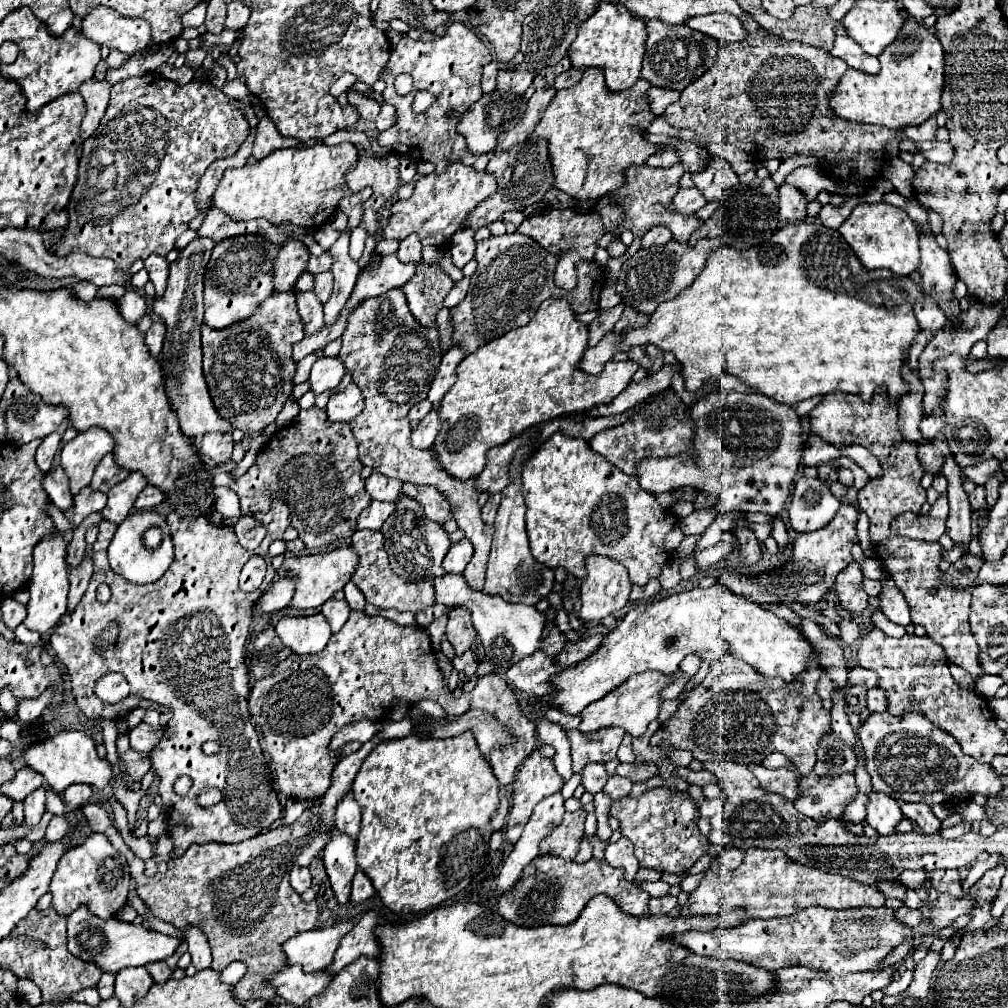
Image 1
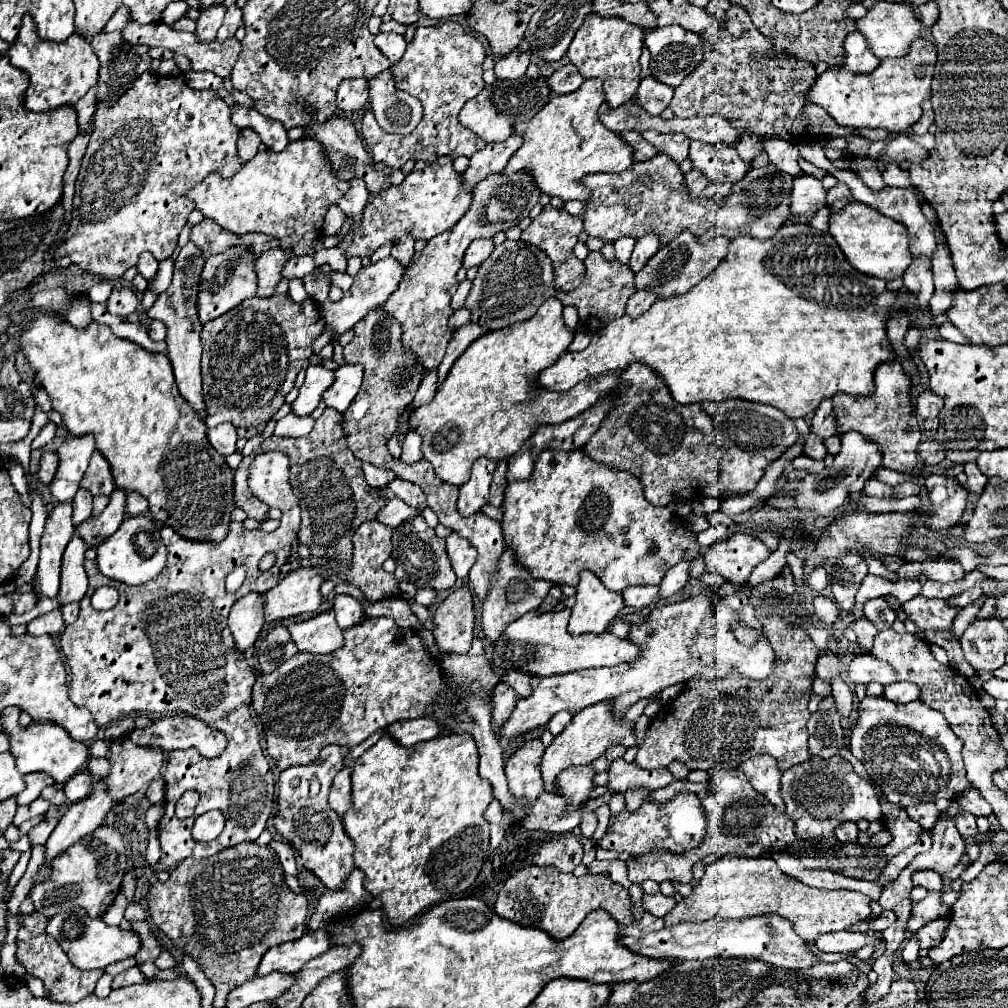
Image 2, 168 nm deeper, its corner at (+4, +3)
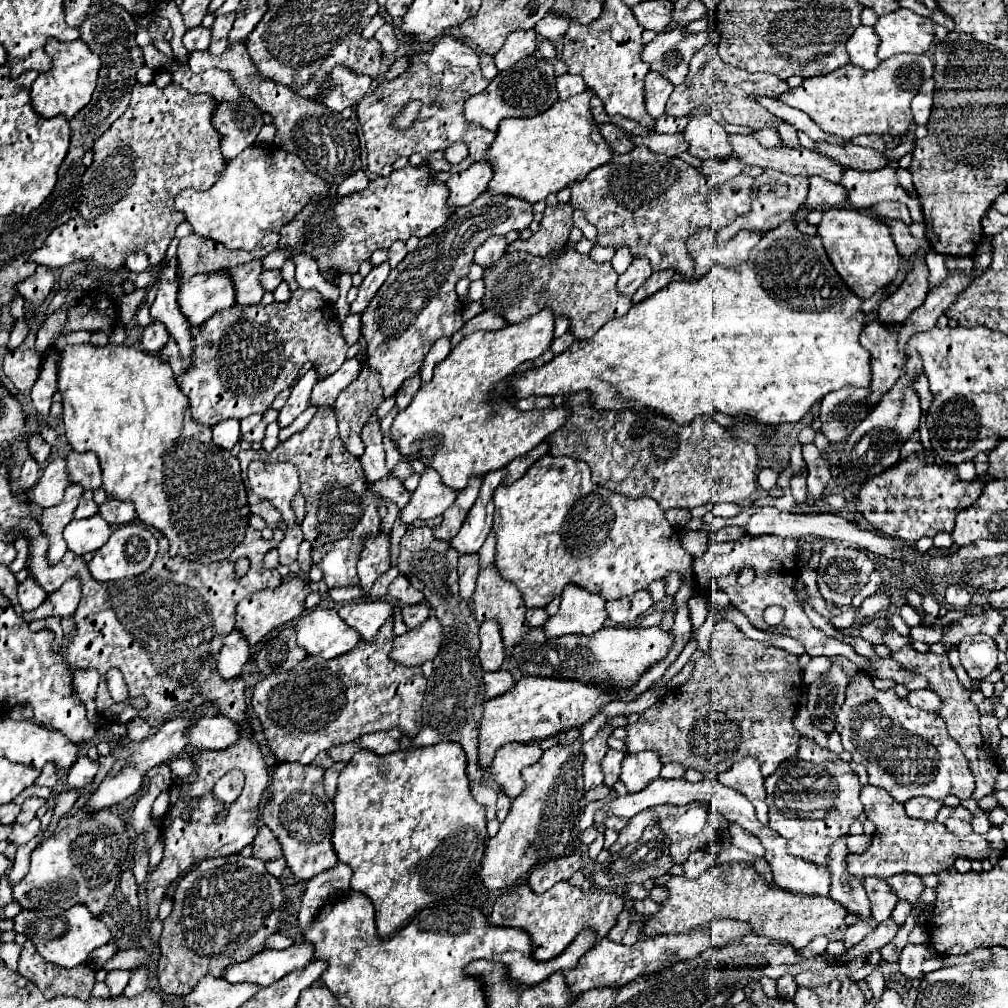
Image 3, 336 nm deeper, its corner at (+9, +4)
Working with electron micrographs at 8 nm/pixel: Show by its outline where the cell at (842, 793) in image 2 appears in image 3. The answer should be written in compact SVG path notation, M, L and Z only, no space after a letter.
M801 736L797 756L781 762L773 776L765 778L769 826L781 832L789 842L789 854L827 866L827 856L833 840L847 836L849 826L859 818L863 806L859 802L859 778L847 762L835 752L821 748L815 740Z

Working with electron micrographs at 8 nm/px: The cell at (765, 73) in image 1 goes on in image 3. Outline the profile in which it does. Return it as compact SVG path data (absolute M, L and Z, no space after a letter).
M717 32L711 38L713 40L693 56L689 74L687 74L683 84L675 86L675 90L673 90L673 94L667 102L665 112L671 114L671 116L693 116L693 114L699 114L699 112L719 110L729 124L749 126L753 130L765 128L765 126L775 128L779 120L773 114L769 114L763 106L759 106L755 96L777 98L777 96L781 96L781 92L789 90L787 82L773 76L773 74L749 74L745 70L739 70L739 68L733 68L733 66L725 64L719 58L719 50L717 50L717 38L719 36L717 36Z

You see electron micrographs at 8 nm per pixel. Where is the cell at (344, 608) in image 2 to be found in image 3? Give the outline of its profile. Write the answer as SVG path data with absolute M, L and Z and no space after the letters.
M363 600L345 604L339 610L339 616L343 622L355 628L363 640L373 642L377 630L381 630L381 626L395 616L395 610L387 600Z

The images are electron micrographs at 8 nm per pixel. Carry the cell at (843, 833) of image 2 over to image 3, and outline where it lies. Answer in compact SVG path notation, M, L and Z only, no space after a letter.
M839 838L829 854L829 872L831 872L831 898L845 906L849 914L859 916L861 920L871 918L871 904L867 900L863 880L847 872L847 838Z

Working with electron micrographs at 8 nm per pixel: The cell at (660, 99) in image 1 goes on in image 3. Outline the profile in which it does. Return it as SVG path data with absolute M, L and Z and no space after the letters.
M649 72L645 80L645 104L651 116L659 118L665 114L665 104L673 92L673 84L657 72Z

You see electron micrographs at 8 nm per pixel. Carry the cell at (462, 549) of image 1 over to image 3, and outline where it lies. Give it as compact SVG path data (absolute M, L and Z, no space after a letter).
M505 468L493 470L483 476L483 484L473 508L469 510L459 534L449 542L459 554L473 554L479 552L479 548L483 546L493 526L493 510L495 510L493 492L505 480L505 476L507 476Z

